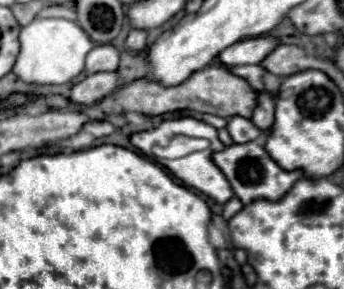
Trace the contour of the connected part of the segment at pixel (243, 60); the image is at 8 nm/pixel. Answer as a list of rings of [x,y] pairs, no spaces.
[[[264,34],[256,38],[246,38],[228,46],[226,50],[220,52],[218,58],[228,68],[242,66],[242,64],[260,64],[276,46],[280,46],[280,40],[276,36]]]

